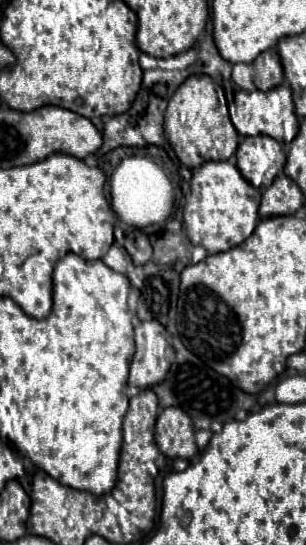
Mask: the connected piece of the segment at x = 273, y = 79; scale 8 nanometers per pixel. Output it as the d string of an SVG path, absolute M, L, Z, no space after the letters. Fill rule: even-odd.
M276 48L262 52L254 62L254 84L258 90L272 90L276 86L282 84L284 80L284 72L282 72L282 64L280 64L280 56L276 52Z

